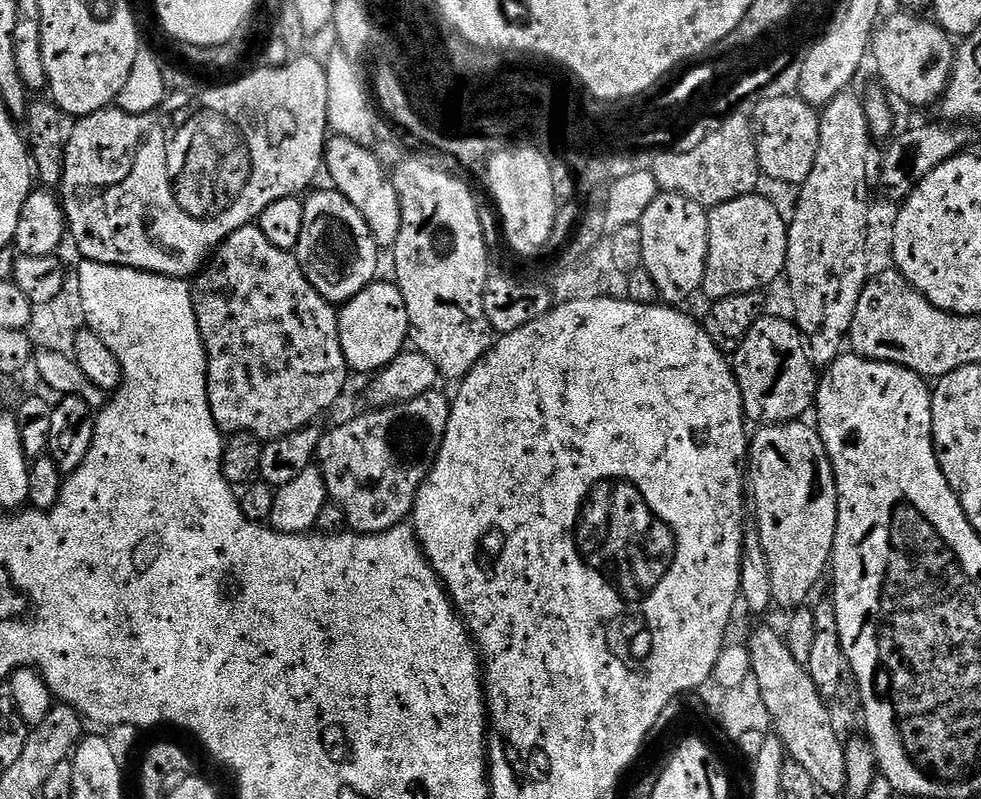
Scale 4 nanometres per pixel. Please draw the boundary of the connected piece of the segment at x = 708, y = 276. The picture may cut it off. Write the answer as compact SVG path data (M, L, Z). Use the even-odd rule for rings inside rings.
M753 194L751 196L743 196L737 200L731 200L725 204L717 204L715 208L708 213L708 257L706 258L706 270L704 271L704 287L702 289L703 295L708 295L709 301L721 300L727 296L734 294L742 294L743 292L760 292L768 288L776 279L781 279L782 273L785 271L788 262L788 224L780 217L780 212L761 194Z

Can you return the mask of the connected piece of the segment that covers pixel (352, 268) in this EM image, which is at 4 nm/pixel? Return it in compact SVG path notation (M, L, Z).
M313 191L304 200L302 238L298 242L294 255L302 266L306 278L314 286L314 290L318 290L318 294L326 297L329 304L343 306L355 298L367 284L371 284L377 279L376 271L380 268L382 252L376 247L374 234L370 234L370 226L366 226L366 218L362 218L362 214L358 214L358 210L354 210L352 203L341 192L327 191Z

